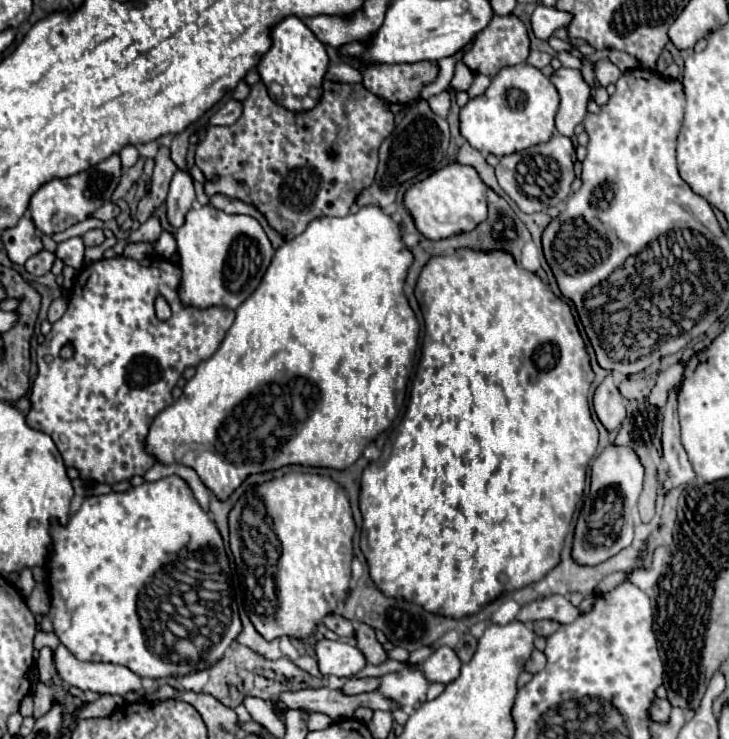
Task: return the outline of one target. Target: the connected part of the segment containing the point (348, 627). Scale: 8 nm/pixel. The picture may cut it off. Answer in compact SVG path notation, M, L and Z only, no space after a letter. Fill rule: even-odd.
M330 614L330 616L326 616L326 618L324 618L324 626L326 626L328 630L336 632L336 634L342 636L342 638L350 638L350 640L356 638L356 624L352 624L350 620L342 618L340 614Z

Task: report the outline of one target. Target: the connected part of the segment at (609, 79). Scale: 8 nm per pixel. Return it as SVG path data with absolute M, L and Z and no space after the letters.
M610 60L596 62L596 80L602 88L606 88L610 84L616 84L618 78L620 78L620 70Z

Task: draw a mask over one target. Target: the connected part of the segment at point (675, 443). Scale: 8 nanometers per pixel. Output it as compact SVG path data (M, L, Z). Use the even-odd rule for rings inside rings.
M666 430L662 438L662 448L664 448L664 460L668 464L668 470L672 474L672 480L666 480L664 488L672 490L680 484L686 484L696 478L694 468L686 456L686 450L680 442L680 432L678 430Z

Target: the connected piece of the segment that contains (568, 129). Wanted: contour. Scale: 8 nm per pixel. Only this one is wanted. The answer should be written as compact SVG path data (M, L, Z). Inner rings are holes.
M558 68L550 76L552 84L560 94L560 108L556 114L556 130L558 134L572 136L576 124L580 124L588 112L588 102L592 96L590 84L584 80L580 70Z

